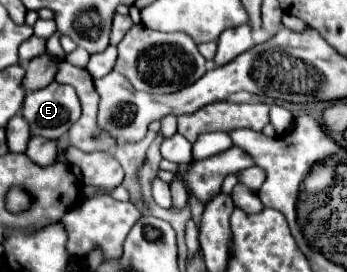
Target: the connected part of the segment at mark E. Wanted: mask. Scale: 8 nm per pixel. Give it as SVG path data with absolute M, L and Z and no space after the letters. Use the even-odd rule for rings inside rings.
M52 82L28 92L20 112L30 122L32 136L58 140L80 118L80 100L72 86Z

